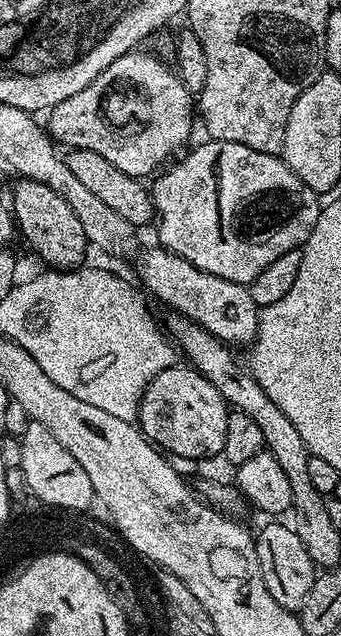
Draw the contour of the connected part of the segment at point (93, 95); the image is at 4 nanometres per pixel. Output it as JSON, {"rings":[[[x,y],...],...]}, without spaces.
{"rings":[[[136,50],[113,61],[87,88],[53,106],[48,118],[45,130],[54,143],[62,147],[65,145],[71,150],[95,151],[121,172],[145,178],[149,173],[152,175],[167,156],[188,140],[193,122],[195,126],[195,104],[193,96],[183,87],[182,81],[170,65],[168,67],[159,59],[143,53],[143,50]]]}

